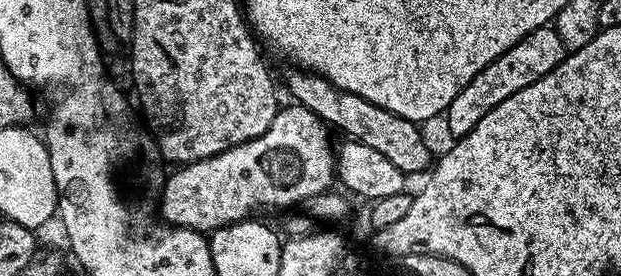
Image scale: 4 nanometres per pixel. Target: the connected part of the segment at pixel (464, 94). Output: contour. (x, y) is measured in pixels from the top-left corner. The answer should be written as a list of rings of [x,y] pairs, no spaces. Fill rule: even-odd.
[[[552,27],[536,29],[519,39],[515,47],[503,51],[499,59],[487,63],[487,67],[483,67],[483,71],[479,71],[479,75],[475,75],[475,79],[471,79],[471,83],[467,83],[467,87],[463,87],[463,91],[459,91],[455,99],[451,99],[443,114],[443,122],[449,128],[450,138],[466,137],[475,123],[479,123],[479,119],[487,115],[487,111],[499,107],[503,99],[511,99],[515,91],[523,91],[523,87],[531,87],[531,83],[543,79],[543,75],[555,71],[555,67],[559,67],[566,55],[563,39],[559,39],[557,30]]]

